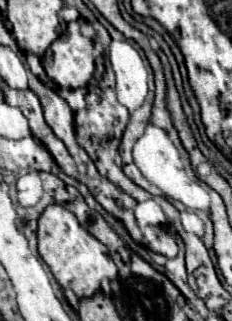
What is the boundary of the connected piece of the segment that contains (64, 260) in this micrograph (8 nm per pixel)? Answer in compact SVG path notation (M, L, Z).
M50 204L38 218L38 252L56 282L62 288L74 290L78 298L90 298L96 290L100 290L102 280L114 280L118 276L116 264L108 256L106 246L84 230L78 218L60 204Z

